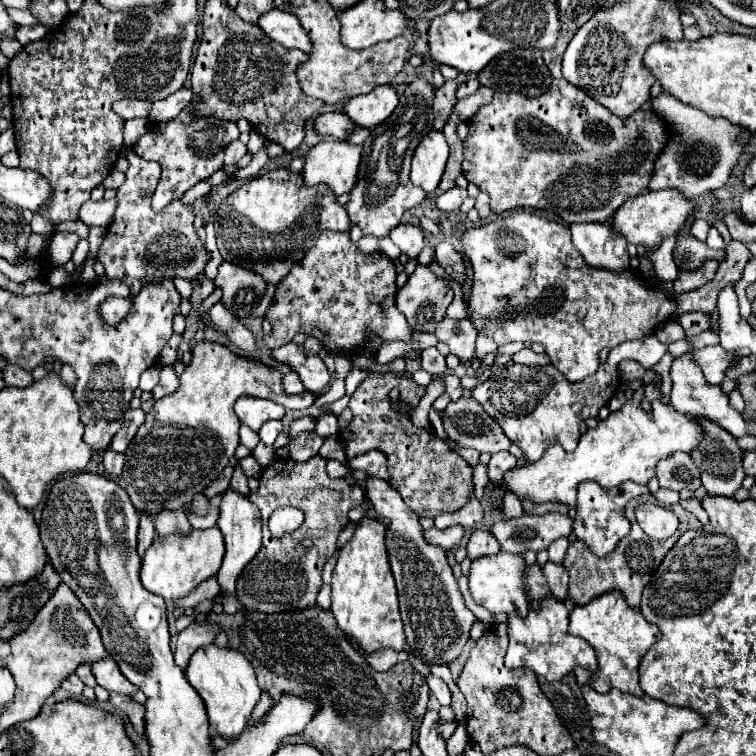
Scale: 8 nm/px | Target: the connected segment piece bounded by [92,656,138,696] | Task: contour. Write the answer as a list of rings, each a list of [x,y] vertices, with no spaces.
[[[110,656],[104,658],[104,660],[100,660],[100,662],[94,662],[92,664],[92,674],[94,674],[96,682],[102,688],[106,688],[108,692],[118,692],[118,694],[132,696],[138,690],[132,682],[128,682],[124,678],[124,674],[120,672],[120,668],[116,666],[116,662]]]

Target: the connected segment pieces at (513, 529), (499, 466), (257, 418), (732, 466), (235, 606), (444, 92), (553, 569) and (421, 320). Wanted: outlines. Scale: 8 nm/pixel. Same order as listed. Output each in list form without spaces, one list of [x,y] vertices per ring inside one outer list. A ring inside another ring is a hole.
[[[548,512],[542,516],[522,514],[512,520],[498,520],[492,524],[490,532],[498,540],[504,552],[524,554],[526,550],[540,552],[546,550],[554,540],[566,538],[572,534],[570,516]]]
[[[498,452],[498,454],[492,454],[490,462],[488,462],[488,478],[494,482],[494,484],[500,484],[504,474],[508,470],[512,470],[516,466],[516,458],[510,454],[510,452]]]
[[[240,396],[234,404],[234,412],[242,424],[252,428],[254,432],[268,420],[282,420],[284,408],[268,398],[254,398],[254,396]]]
[[[698,420],[698,422],[704,434],[704,440],[700,442],[700,446],[696,446],[696,450],[692,450],[690,456],[700,470],[702,486],[712,496],[734,496],[734,492],[742,488],[742,480],[746,478],[742,468],[742,450],[738,448],[736,438],[732,438],[732,434],[728,434],[722,426],[716,426],[714,422],[708,422],[708,420]]]
[[[228,488],[222,494],[222,502],[220,502],[220,518],[218,518],[218,528],[224,534],[224,542],[226,542],[226,554],[224,554],[224,562],[222,568],[218,570],[216,575],[217,581],[224,592],[222,599],[223,611],[227,614],[234,614],[238,610],[242,610],[242,606],[235,596],[236,579],[240,576],[240,572],[244,570],[244,566],[258,554],[260,550],[260,510],[256,504],[252,504],[248,500],[248,496],[240,496],[236,494],[236,490]]]
[[[458,74],[458,78],[454,80],[446,80],[442,84],[442,88],[436,90],[436,98],[434,98],[434,130],[442,130],[454,104],[456,104],[456,90],[460,88],[460,84],[464,84],[466,80],[470,80],[472,74]]]
[[[548,562],[544,568],[544,576],[550,584],[550,590],[552,590],[552,596],[556,600],[566,600],[568,598],[568,572],[562,564],[554,564],[554,562]]]
[[[418,264],[414,274],[410,274],[408,284],[398,290],[396,306],[414,330],[432,332],[432,318],[440,324],[452,298],[454,292],[448,280],[436,276],[428,264]]]

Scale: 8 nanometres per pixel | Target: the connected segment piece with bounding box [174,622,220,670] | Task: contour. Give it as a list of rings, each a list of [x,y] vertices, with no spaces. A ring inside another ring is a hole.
[[[194,622],[186,630],[182,630],[178,636],[178,642],[176,642],[176,650],[174,650],[176,664],[184,670],[190,662],[190,656],[198,648],[212,644],[218,632],[220,632],[220,626],[210,624],[210,622]]]

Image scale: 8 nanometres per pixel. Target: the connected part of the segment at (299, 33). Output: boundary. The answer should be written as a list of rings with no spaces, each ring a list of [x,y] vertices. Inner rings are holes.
[[[274,8],[274,10],[266,12],[258,20],[258,24],[264,30],[264,34],[268,34],[268,38],[280,42],[286,48],[298,48],[302,52],[310,52],[310,48],[312,48],[306,30],[302,30],[302,26],[294,14]]]

